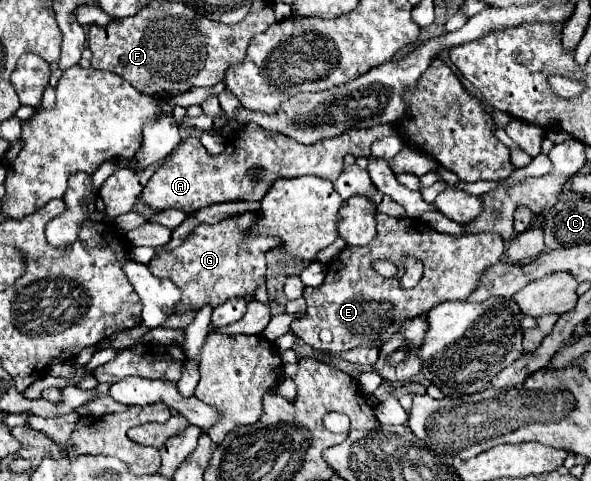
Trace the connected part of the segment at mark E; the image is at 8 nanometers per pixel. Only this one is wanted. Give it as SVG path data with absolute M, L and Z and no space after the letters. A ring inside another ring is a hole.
M377 212L375 218L375 240L361 248L347 246L337 260L327 264L325 282L317 288L305 288L303 292L307 316L293 322L291 332L315 350L339 354L355 346L381 346L397 332L401 320L421 316L445 300L469 298L477 290L483 272L505 258L505 244L499 234L453 236L441 234L413 218L391 218L381 212ZM403 254L417 256L425 266L421 282L411 290L403 290L397 286L397 280L383 278L371 270L371 264L377 260L401 264L399 256Z

